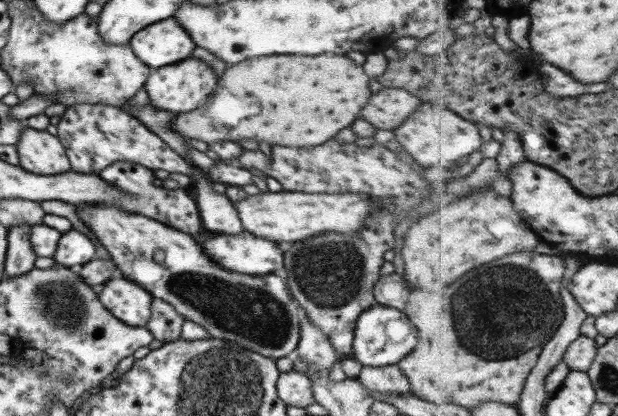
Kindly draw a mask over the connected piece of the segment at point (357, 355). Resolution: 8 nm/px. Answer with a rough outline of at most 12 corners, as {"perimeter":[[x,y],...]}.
{"perimeter":[[375,304],[356,318],[350,357],[362,368],[394,365],[416,329]]}

